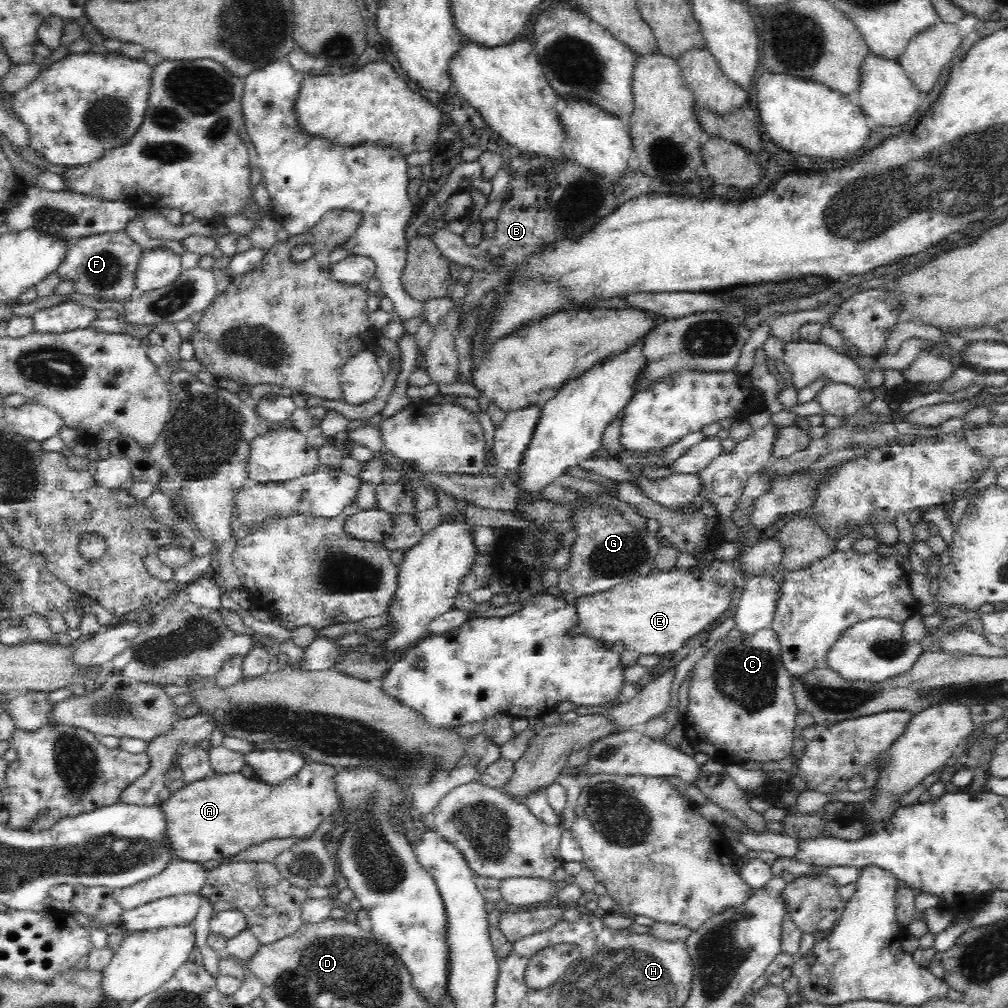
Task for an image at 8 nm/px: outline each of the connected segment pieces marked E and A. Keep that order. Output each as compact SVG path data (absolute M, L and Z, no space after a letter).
M716 560L696 568L683 569L682 567L670 570L653 570L648 576L624 582L598 594L580 596L576 600L576 611L580 622L576 626L576 633L588 633L597 640L613 645L622 643L629 651L640 654L655 654L662 657L664 654L676 652L686 645L686 640L700 634L704 628L710 627L732 604L732 596L739 589L740 578L731 562Z
M307 762L300 772L289 776L279 783L267 783L258 776L244 776L242 772L219 773L214 769L203 779L189 782L171 793L171 796L160 803L168 819L171 846L180 861L204 863L206 861L224 859L244 852L252 846L260 846L268 840L286 838L310 838L321 822L332 816L342 804L342 797L336 787L335 766L324 763Z

